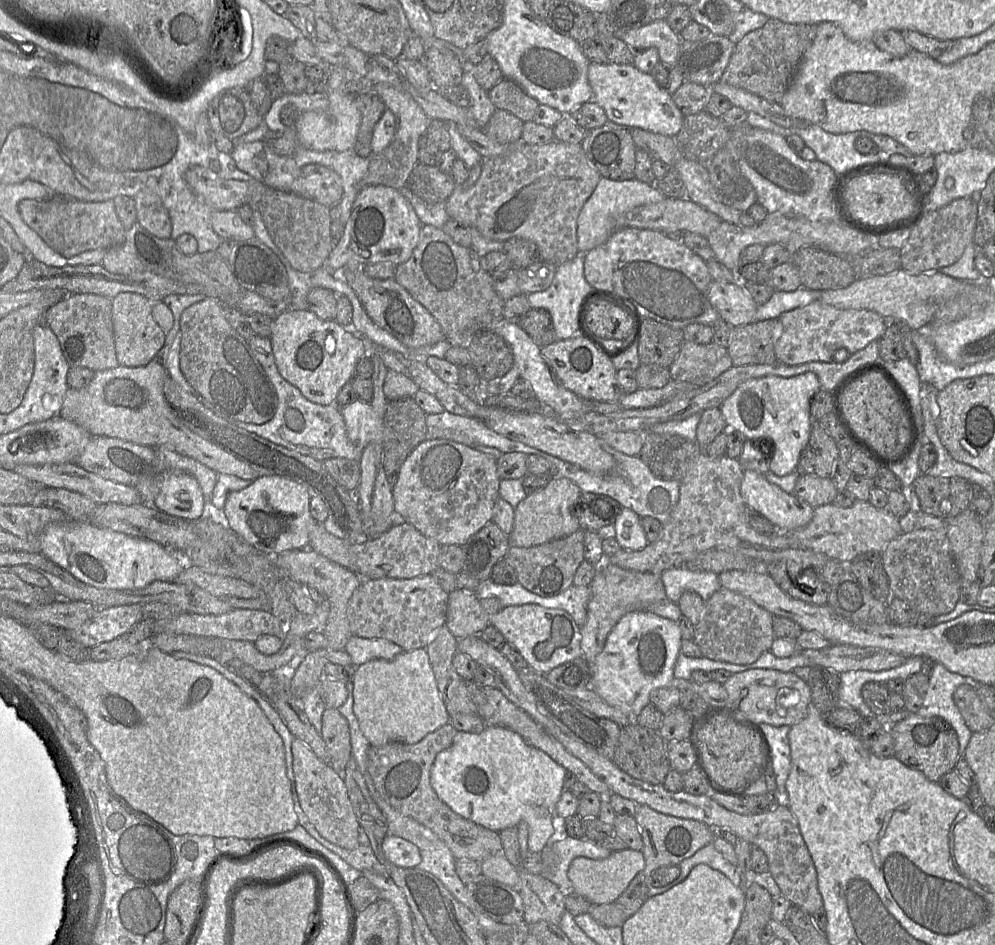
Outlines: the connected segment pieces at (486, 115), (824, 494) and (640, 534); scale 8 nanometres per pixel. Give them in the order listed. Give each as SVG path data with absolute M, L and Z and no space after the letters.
M466 69L460 83L470 96L470 106L467 108L478 128L483 128L489 121L496 107L491 102L488 91L476 81L472 69Z
M800 475L793 493L813 508L833 503L838 493L833 481L816 475Z
M622 508L617 516L614 522L615 539L622 549L641 550L647 546L648 541L640 519L637 513L628 508Z

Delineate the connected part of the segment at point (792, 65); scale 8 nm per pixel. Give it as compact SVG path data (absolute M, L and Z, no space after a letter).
M769 18L765 25L736 41L719 82L742 88L769 102L780 104L804 53L816 36L817 28L818 24L793 24Z

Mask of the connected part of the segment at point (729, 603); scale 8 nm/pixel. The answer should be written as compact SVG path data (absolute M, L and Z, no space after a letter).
M721 587L704 602L704 610L698 623L694 626L694 642L703 657L714 661L731 664L752 664L762 653L769 651L775 638L772 629L773 615L757 605L751 599Z

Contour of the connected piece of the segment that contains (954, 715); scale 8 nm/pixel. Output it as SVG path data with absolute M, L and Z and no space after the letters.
M934 663L924 701L916 712L921 717L940 717L953 727L959 741L959 757L962 758L972 732L954 703L953 694L965 683L976 688L977 683L972 679L951 672L940 663Z

